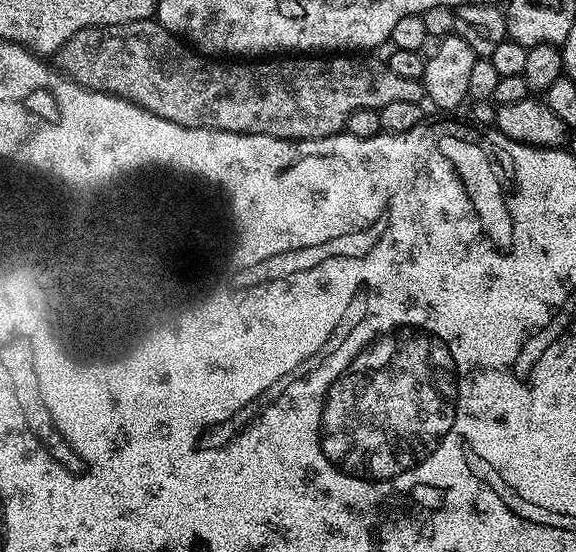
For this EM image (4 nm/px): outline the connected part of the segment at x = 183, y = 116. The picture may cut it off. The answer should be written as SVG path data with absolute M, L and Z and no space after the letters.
M155 18L134 20L128 24L109 24L104 28L86 28L73 34L61 52L67 55L62 64L66 75L82 88L119 96L138 108L157 114L157 118L177 122L177 126L186 128L265 134L282 140L316 140L344 131L349 114L358 108L378 110L394 100L414 104L423 104L425 100L422 80L399 78L393 70L389 70L387 63L372 58L358 60L355 54L291 54L286 58L219 64L223 62L216 62L192 50L180 37L165 30L165 26L161 26Z

